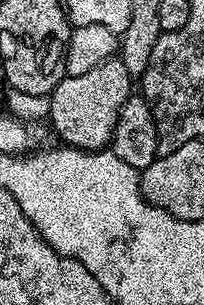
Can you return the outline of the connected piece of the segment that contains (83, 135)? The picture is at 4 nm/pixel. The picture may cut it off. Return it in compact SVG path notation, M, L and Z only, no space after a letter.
M119 56L103 60L83 76L66 76L49 95L48 121L64 145L74 150L96 152L112 143L115 124L123 104L135 90L134 75L127 72L127 64Z

